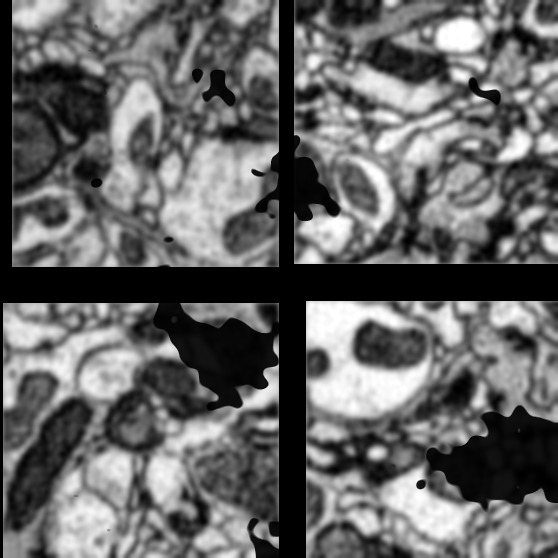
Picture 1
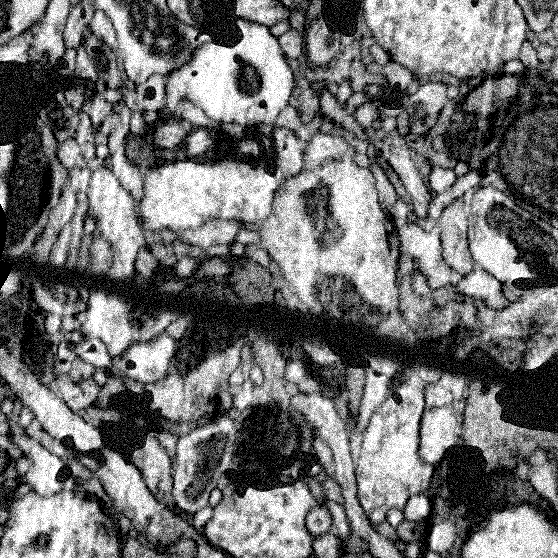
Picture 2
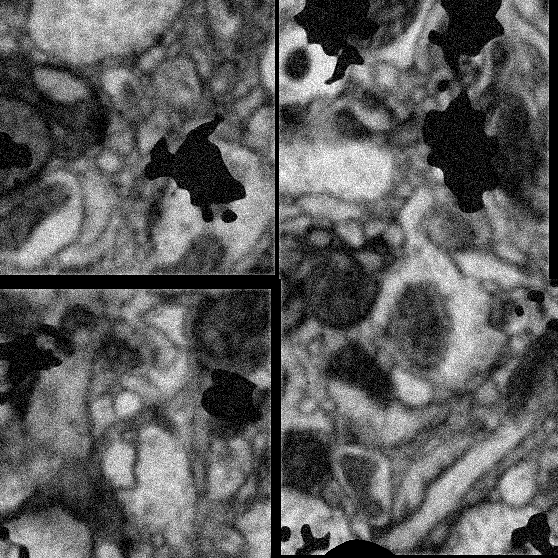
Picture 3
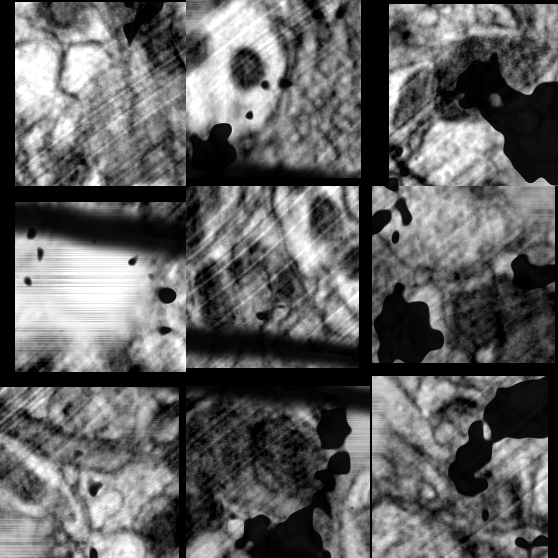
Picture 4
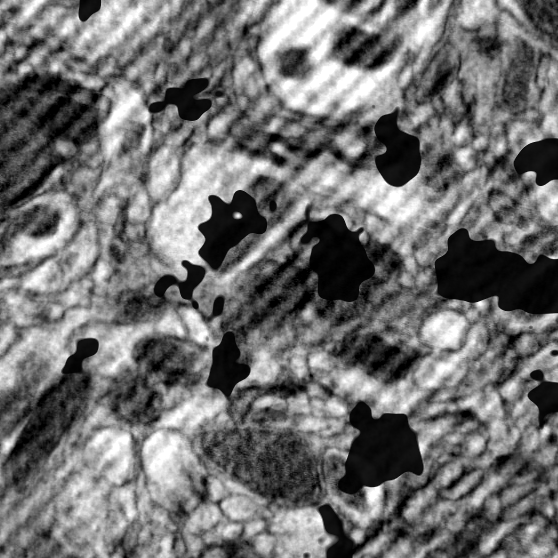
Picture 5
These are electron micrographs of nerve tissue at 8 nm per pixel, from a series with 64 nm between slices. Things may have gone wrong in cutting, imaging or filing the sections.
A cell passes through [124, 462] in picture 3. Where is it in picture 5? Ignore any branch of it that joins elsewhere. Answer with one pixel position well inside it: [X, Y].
[109, 454]

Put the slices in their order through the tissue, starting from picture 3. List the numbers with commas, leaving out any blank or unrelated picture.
3, 2, 4, 5, 1

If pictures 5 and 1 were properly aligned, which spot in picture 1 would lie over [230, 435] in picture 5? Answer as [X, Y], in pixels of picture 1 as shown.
[232, 459]

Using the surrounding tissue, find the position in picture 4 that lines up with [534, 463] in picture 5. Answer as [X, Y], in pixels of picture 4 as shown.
[385, 451]

